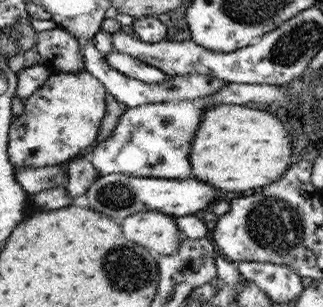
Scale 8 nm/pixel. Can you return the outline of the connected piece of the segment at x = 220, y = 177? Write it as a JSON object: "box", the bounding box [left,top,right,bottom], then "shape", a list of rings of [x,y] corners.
{"box":[190,104,294,195],"shape":[[[218,104],[208,108],[196,130],[190,148],[191,176],[238,195],[251,193],[280,180],[292,158],[294,142],[284,124],[273,111],[252,109],[244,105]]]}

